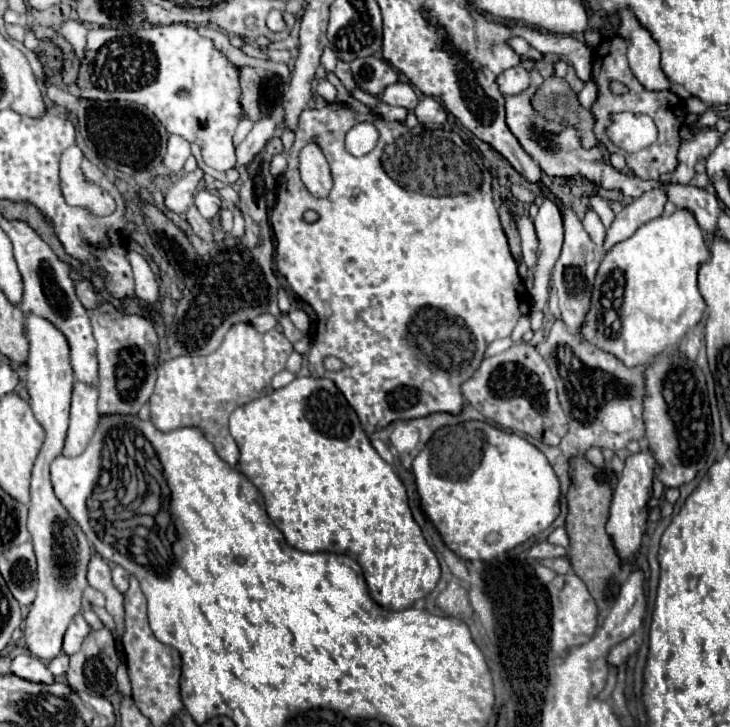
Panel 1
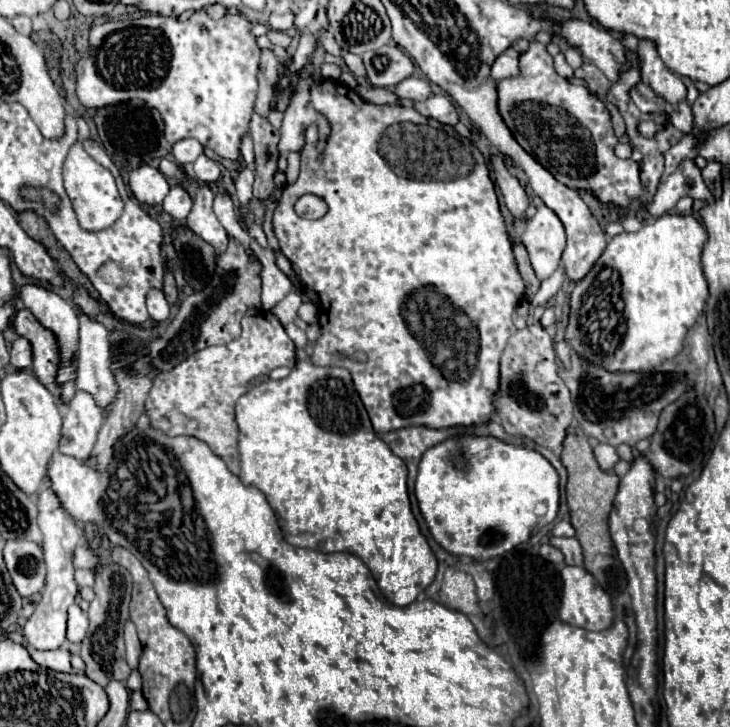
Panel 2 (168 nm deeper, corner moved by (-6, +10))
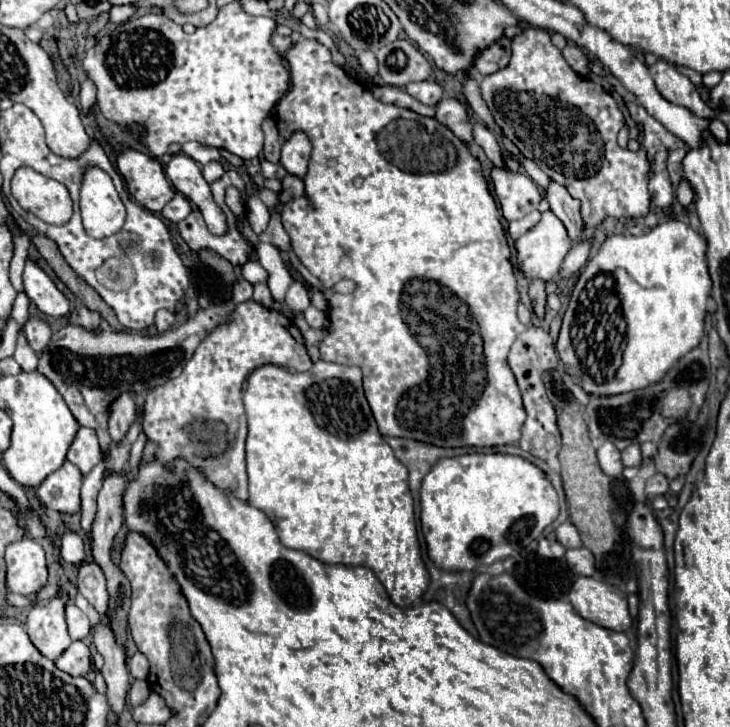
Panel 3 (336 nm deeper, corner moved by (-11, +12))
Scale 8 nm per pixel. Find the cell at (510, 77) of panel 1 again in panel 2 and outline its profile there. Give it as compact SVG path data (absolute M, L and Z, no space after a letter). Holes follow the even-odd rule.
M508 48L492 64L492 74L490 76L496 82L498 80L504 80L504 78L514 78L514 74L518 74L518 58L520 58L520 54L514 48Z

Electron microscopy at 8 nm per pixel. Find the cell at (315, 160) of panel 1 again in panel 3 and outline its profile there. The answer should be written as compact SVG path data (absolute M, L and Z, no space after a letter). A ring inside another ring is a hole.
M295 132L289 140L283 142L283 148L281 148L281 166L289 174L303 178L307 174L309 156L311 156L309 138L303 132Z

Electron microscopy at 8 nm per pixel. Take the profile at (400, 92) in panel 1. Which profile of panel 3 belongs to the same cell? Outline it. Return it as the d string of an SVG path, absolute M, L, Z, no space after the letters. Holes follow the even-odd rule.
M423 80L423 82L411 82L405 88L413 98L417 98L419 102L427 104L427 106L435 106L441 96L443 96L443 88L435 82L435 80Z

